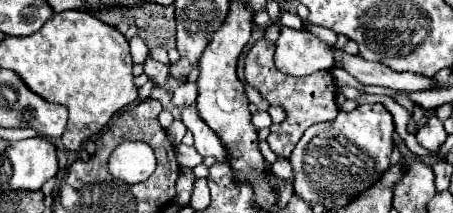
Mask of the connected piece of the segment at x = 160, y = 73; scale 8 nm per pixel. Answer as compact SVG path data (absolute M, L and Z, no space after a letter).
M151 55L147 57L147 61L143 63L143 67L145 67L145 73L155 81L155 85L163 85L167 81L167 77L169 77L169 65L153 61Z

